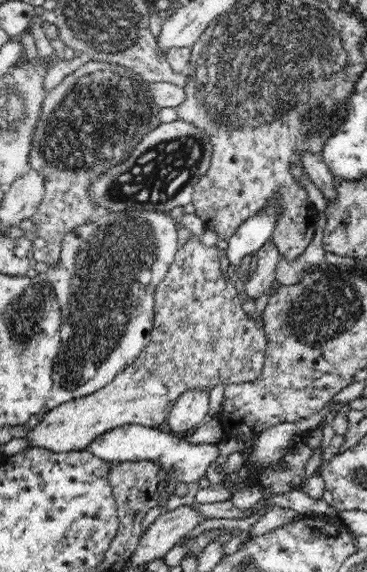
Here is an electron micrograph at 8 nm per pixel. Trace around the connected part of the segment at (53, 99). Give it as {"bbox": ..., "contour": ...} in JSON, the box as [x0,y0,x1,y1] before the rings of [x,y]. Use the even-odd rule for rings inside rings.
{"bbox":[19,59,155,266],"contour":[[[91,59],[66,76],[52,91],[46,93],[27,158],[29,167],[43,175],[44,197],[38,206],[38,212],[19,224],[26,232],[32,232],[47,242],[37,254],[39,260],[51,266],[58,263],[64,236],[78,226],[91,222],[89,218],[99,208],[88,194],[88,188],[110,168],[122,163],[141,142],[141,138],[153,128],[151,118],[155,106],[148,84],[149,82],[138,74],[135,76],[135,72],[130,68]]]}

